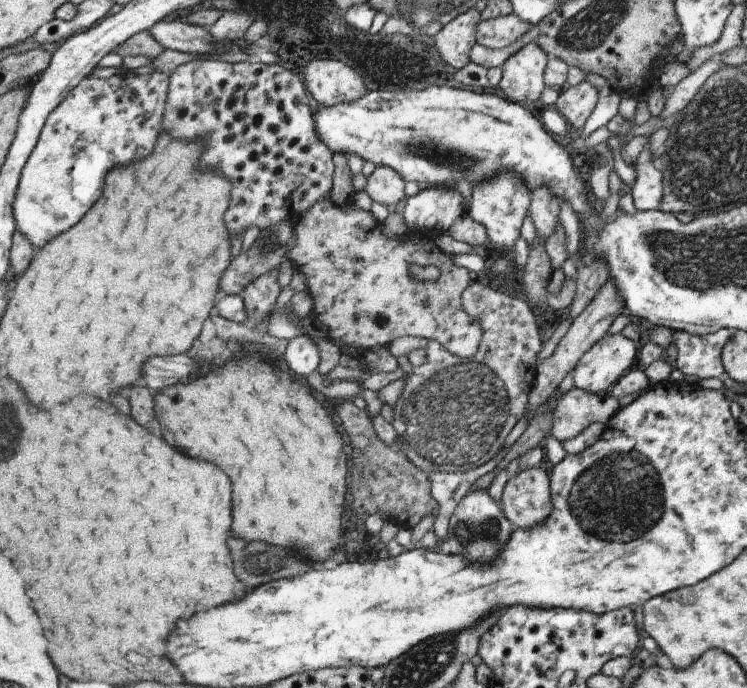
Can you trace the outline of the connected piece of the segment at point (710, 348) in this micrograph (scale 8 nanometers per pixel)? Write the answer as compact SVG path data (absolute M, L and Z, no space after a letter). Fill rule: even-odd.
M717 330L707 336L691 336L685 332L673 332L673 344L677 346L675 368L683 376L719 378L723 374L721 350L731 338L731 330Z

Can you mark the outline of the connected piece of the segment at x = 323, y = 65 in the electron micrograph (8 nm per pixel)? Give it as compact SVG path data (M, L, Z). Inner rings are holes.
M331 58L311 60L303 78L313 102L327 108L351 104L369 92L369 86L355 68Z

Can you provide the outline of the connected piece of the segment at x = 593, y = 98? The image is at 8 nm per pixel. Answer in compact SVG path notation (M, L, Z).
M581 82L573 88L567 88L565 92L561 90L555 102L555 110L565 118L567 124L581 130L591 110L595 108L595 102L597 102L597 90L589 82Z

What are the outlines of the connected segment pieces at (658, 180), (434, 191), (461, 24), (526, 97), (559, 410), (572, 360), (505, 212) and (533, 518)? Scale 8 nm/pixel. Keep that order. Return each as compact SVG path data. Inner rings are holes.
M649 144L639 154L639 158L635 162L635 172L637 172L637 178L635 178L633 188L629 190L629 194L633 198L633 206L639 212L657 210L661 204L661 198L663 198L663 176L651 162Z
M421 188L417 196L407 198L405 220L409 230L443 230L449 232L457 218L465 214L465 200L457 188Z
M473 6L465 14L459 14L457 20L449 22L445 28L439 30L435 38L437 38L437 52L443 58L443 62L447 62L457 70L469 64L469 50L477 42L475 32L479 22L481 22L481 12L475 10Z
M527 42L513 56L509 56L501 70L499 90L509 102L537 102L541 98L543 88L543 70L547 66L547 54L539 48L539 44Z
M571 388L563 396L555 398L553 404L553 428L551 436L561 444L575 438L581 430L591 424L607 424L607 420L619 410L619 400L607 394L583 392L581 388Z
M607 280L599 290L597 294L593 296L593 300L585 306L585 310L571 322L569 330L565 332L565 336L559 340L557 348L553 350L553 354L543 360L541 364L537 364L537 370L535 370L535 380L533 380L533 388L529 392L529 398L527 398L527 406L529 408L529 420L533 418L533 414L537 412L537 408L541 408L549 398L555 398L557 394L557 386L559 382L565 378L565 374L569 370L573 370L577 366L577 362L581 362L581 356L593 346L597 344L605 334L607 334L607 328L611 326L611 322L625 310L625 304L623 304L623 298L619 296L617 288L615 288L615 282L613 280Z
M509 172L505 176L495 176L493 180L485 180L475 184L471 190L471 202L467 214L487 228L487 246L489 248L509 248L515 246L519 238L521 220L527 216L531 204L531 190L525 186L521 176Z
M537 466L509 476L501 494L503 516L519 528L545 524L551 512L551 488L547 474Z

